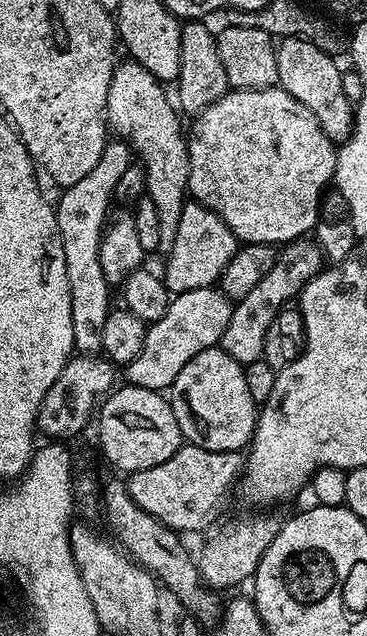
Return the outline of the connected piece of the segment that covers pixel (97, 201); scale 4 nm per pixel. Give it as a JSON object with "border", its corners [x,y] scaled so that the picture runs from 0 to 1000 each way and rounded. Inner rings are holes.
{"border":[[[313,217],[292,223],[256,264],[221,285],[207,285],[207,291],[177,296],[158,319],[153,313],[147,340],[163,360],[163,385],[174,385],[174,417],[196,467],[196,530],[204,547],[223,555],[278,550],[283,505],[294,505],[294,492],[305,487],[305,453],[283,436],[283,423],[272,420],[278,365],[302,336],[300,319],[313,318],[311,294],[357,258],[354,226],[338,219]]]}

